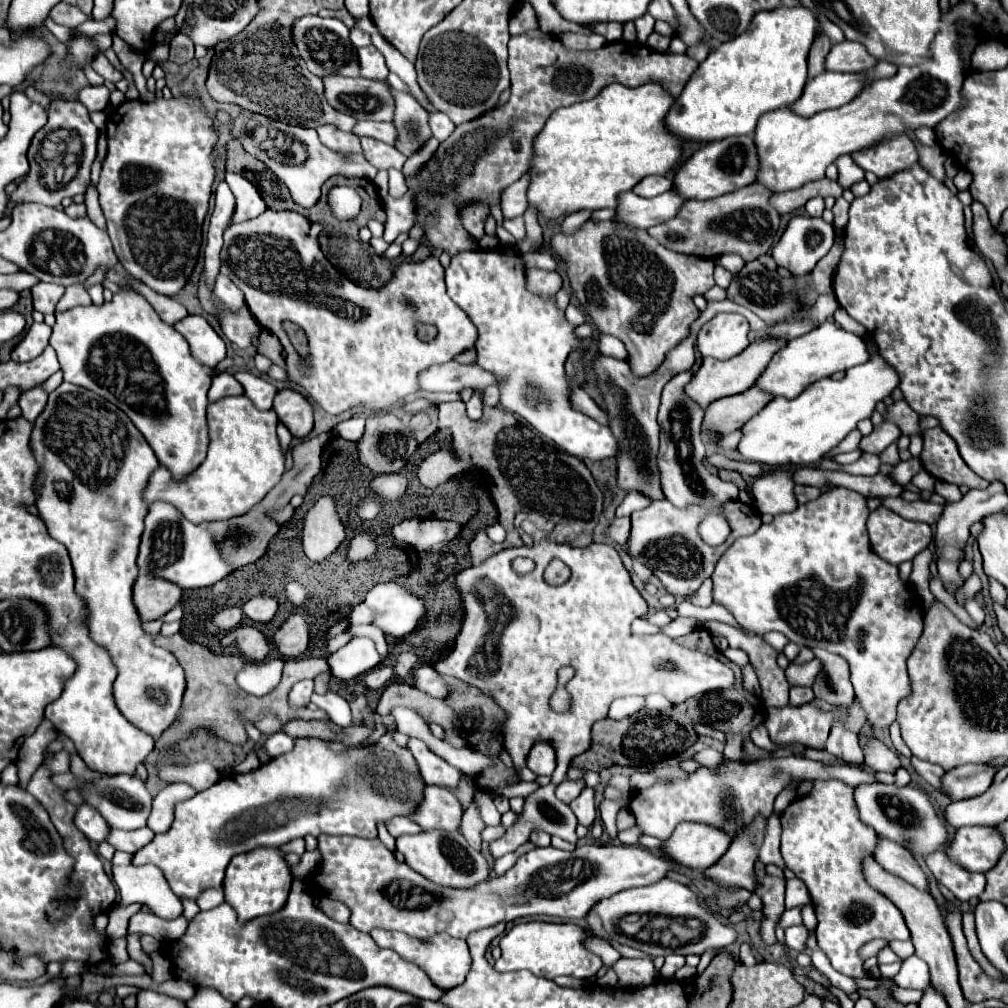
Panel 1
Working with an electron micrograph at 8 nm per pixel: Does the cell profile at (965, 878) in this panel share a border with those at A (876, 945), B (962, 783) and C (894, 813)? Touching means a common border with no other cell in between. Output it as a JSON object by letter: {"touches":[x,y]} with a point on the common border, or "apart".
{"A":"apart","B":"apart","C":{"touches":[934,852]}}

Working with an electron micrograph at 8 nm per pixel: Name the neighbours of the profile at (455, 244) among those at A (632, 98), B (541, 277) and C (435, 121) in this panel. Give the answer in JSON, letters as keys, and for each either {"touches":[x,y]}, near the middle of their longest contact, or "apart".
{"A":{"touches":[593,98]},"B":"apart","C":{"touches":[449,136]}}

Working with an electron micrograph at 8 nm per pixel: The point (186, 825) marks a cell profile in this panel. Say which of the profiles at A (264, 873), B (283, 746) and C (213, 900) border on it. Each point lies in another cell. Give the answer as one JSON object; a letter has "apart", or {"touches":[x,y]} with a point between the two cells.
{"A":{"touches":[256,848]},"B":{"touches":[285,752]},"C":{"touches":[208,889]}}

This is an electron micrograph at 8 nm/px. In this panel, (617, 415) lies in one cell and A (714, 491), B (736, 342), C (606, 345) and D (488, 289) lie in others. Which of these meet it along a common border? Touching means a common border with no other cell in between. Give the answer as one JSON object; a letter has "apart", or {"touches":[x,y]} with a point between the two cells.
{"A":{"touches":[659,430]},"B":{"touches":[723,312]},"C":{"touches":[612,356]},"D":{"touches":[616,440]}}

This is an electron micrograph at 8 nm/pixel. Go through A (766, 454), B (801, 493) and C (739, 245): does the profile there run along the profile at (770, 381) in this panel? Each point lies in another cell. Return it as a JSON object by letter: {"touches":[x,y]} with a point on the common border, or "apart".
{"A":{"touches":[802,391]},"B":"apart","C":"apart"}

